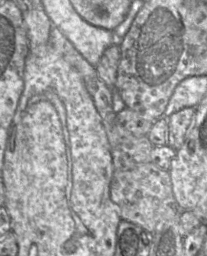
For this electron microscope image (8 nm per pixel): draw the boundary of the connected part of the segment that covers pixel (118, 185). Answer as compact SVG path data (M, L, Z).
M53 26L47 45L50 45L79 73L92 98L111 150L113 175L110 182L110 199L118 207L121 219L153 233L159 223L180 217L183 210L174 198L168 171L161 170L150 160L150 153L154 146L147 137L135 137L117 124L117 113L114 112L112 106L112 90L99 79L95 67L84 60L73 45Z

